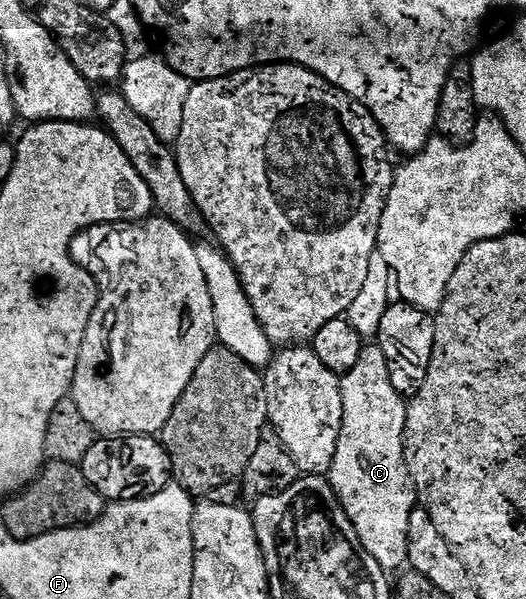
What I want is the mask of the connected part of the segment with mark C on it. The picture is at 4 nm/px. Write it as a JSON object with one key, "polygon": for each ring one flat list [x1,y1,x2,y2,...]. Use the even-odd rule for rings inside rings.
{"polygon":[[377,345,361,347,357,363,341,375,339,388,343,420,337,441,337,453,333,457,329,472,331,487,337,493,339,504,345,509,349,521,353,521,353,529,357,529,357,537,369,557,373,557,373,561,377,561,377,565,381,565,384,571,395,573,407,563,409,517,417,509,415,483,407,472,407,462,403,456,407,403,404,396,399,395,397,389,393,389,393,381,389,381,389,361,385,361,385,353,381,353]]}

